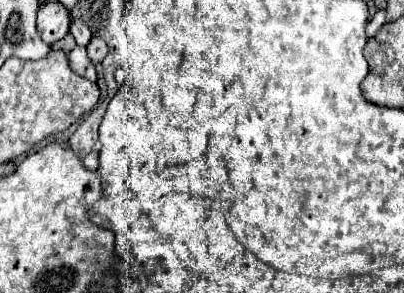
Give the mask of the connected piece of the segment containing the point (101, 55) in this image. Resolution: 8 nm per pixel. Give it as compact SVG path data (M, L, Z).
M93 37L91 41L89 41L89 45L87 45L87 55L89 55L89 59L93 61L93 63L101 63L103 59L105 59L105 55L107 55L107 43L103 41L103 39L99 39L99 37Z

